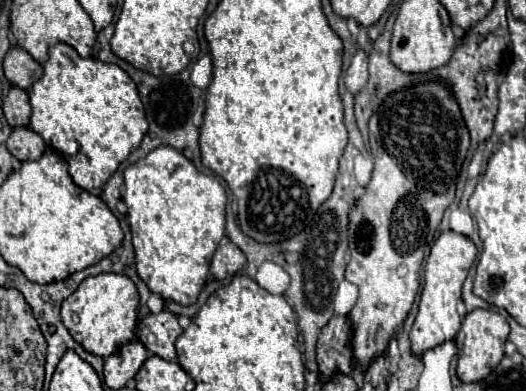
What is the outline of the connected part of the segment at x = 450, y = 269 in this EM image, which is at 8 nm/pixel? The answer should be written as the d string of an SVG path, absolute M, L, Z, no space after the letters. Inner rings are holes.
M445 231L437 237L437 241L431 247L431 253L425 261L425 285L421 291L421 301L419 301L419 311L415 317L415 323L409 331L411 339L411 353L415 357L421 357L427 349L433 349L435 345L441 345L443 341L453 341L459 327L461 327L461 317L457 313L457 301L461 299L461 285L467 277L469 267L473 265L477 257L477 247L475 243L459 235L455 231Z

